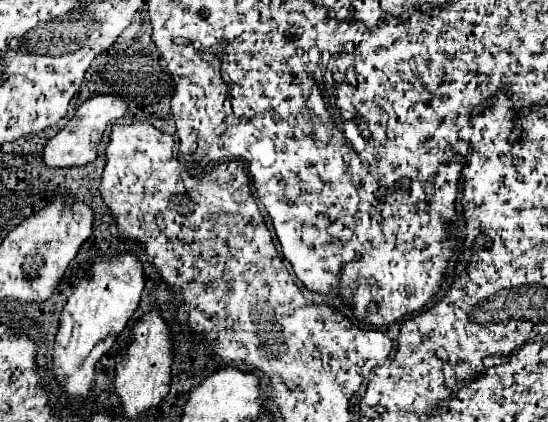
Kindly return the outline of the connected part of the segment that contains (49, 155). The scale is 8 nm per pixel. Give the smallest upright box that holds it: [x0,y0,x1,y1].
[41,96,127,168]

